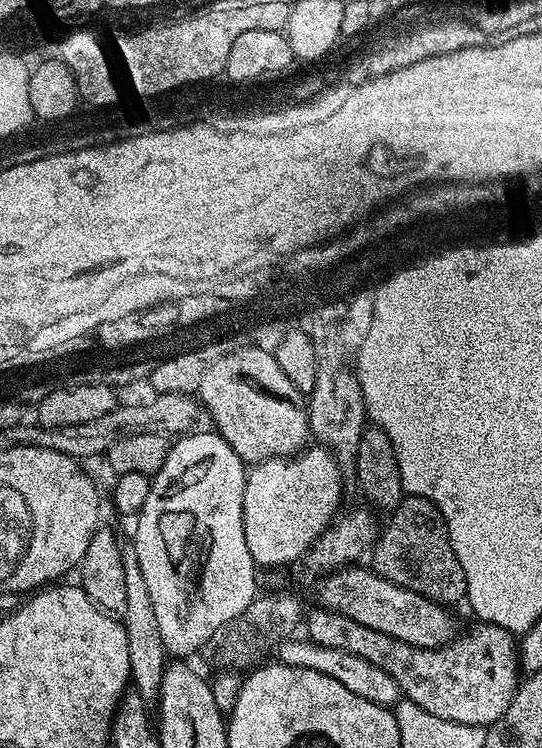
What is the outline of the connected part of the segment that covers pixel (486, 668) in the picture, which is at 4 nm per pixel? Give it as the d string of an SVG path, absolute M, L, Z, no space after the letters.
M323 606L317 609L306 616L307 639L331 645L332 636L336 636L337 645L346 645L347 651L369 660L392 676L401 693L422 710L443 720L482 729L506 714L518 687L518 644L513 633L502 626L476 622L469 632L461 631L440 648L421 651L386 634L366 629Z

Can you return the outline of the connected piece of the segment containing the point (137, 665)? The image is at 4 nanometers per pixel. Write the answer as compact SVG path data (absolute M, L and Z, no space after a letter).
M126 546L121 551L126 589L126 610L122 615L122 623L126 630L127 658L130 661L129 679L134 691L146 704L150 704L159 699L162 674L168 663L168 656L163 648L156 624L156 616L154 616L154 608L152 608L150 595L134 549Z

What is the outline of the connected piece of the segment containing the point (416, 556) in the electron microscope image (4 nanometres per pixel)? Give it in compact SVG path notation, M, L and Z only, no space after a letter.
M405 495L399 506L387 513L385 520L388 521L385 524L383 521L376 543L370 549L370 557L372 556L371 570L380 575L382 579L388 579L415 594L424 595L426 599L433 600L436 604L452 606L450 604L456 604L459 600L461 603L468 594L466 574L462 574L462 566L450 546L450 538L440 511L426 498Z

